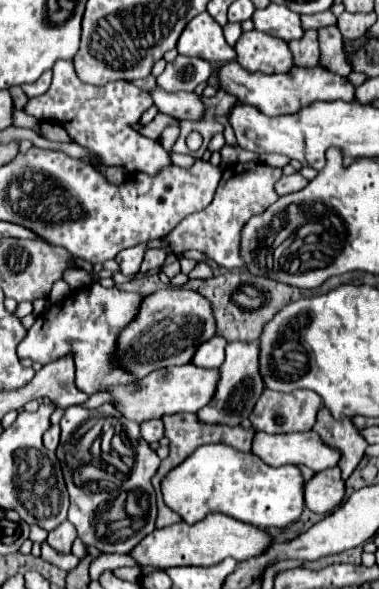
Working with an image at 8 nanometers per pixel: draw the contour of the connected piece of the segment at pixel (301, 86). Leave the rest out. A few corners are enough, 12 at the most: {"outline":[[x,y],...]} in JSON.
{"outline":[[323,66],[285,74],[219,72],[221,88],[267,116],[313,102],[355,100],[355,86]]}

